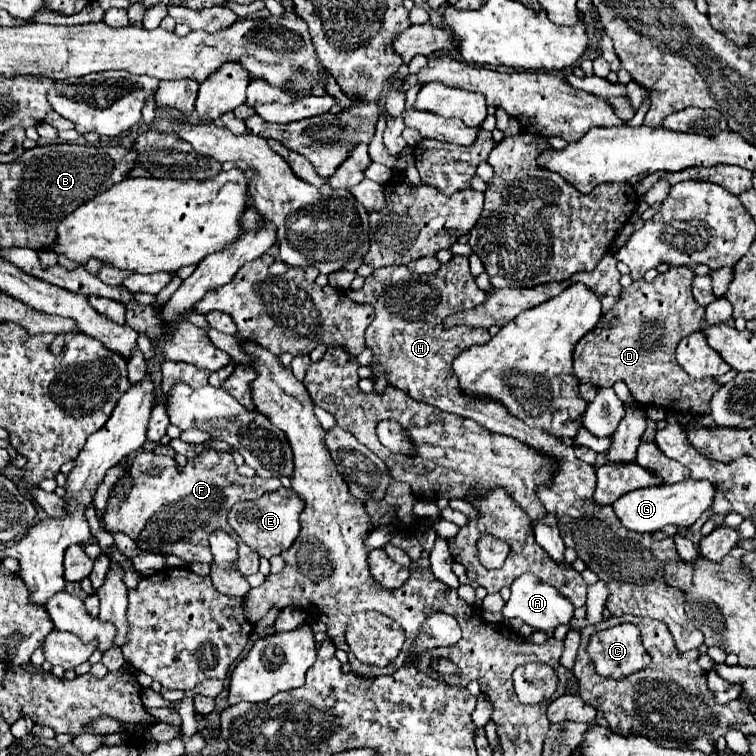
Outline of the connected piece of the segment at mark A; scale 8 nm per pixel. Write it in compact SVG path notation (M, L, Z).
M525 573L513 581L511 599L505 603L501 613L507 619L519 617L537 631L553 631L557 625L569 623L573 619L573 611L575 611L575 607L571 605L571 601L567 601L555 587L551 587L549 583L543 583L541 579L537 579L531 573Z

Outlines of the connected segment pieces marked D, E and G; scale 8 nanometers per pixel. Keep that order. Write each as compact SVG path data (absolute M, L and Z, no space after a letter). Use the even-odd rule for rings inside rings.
M671 267L667 273L659 273L655 281L645 283L643 279L633 281L627 289L621 289L621 301L615 309L607 315L605 325L597 325L589 331L575 347L573 369L581 383L593 383L595 387L611 387L615 381L625 381L633 397L641 405L653 405L661 401L675 401L677 413L693 413L693 415L707 415L709 413L709 399L717 391L717 383L713 377L693 379L689 377L675 361L673 353L677 343L687 337L691 331L701 329L701 321L705 317L705 309L699 307L691 295L695 271L689 267Z
M281 487L273 493L265 493L261 499L235 503L229 511L229 525L241 537L241 541L247 543L255 553L259 553L265 559L271 559L273 555L279 555L281 551L289 549L291 543L297 539L301 531L299 515L303 507L305 503L297 497L297 493Z
M685 479L675 485L657 485L657 487L643 487L625 493L613 503L613 509L619 521L637 533L653 533L669 523L677 527L691 527L705 509L711 507L715 497L715 487L709 481L695 481Z

